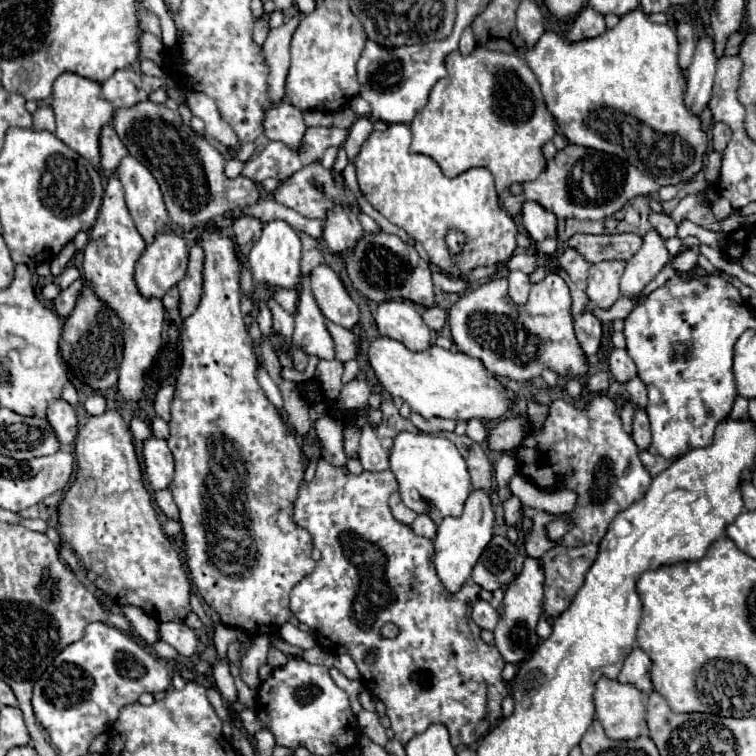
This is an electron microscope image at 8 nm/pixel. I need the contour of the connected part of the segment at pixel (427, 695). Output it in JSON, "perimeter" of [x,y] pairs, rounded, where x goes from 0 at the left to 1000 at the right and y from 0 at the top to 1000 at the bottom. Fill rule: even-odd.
{"perimeter":[[[429,608],[421,611],[415,635],[399,638],[397,643],[397,656],[389,669],[389,690],[410,704],[413,720],[423,728],[426,738],[418,743],[415,757],[386,778],[384,807],[399,825],[413,831],[421,854],[429,854],[444,868],[466,868],[479,892],[481,907],[495,923],[511,931],[511,947],[516,950],[526,981],[537,987],[566,960],[587,958],[601,987],[624,984],[638,971],[635,955],[640,955],[643,934],[648,947],[659,944],[656,950],[664,950],[661,931],[672,921],[669,902],[664,899],[664,884],[669,876],[653,854],[643,854],[635,847],[635,831],[630,825],[624,825],[624,836],[619,831],[619,796],[632,791],[635,775],[614,772],[606,786],[587,783],[571,746],[571,714],[550,709],[542,696],[529,693],[516,680],[513,656],[521,648],[526,648],[526,638],[516,622],[479,624],[476,630],[468,630]],[[513,823],[529,831],[526,841],[508,844],[503,839],[505,828]],[[489,865],[495,870],[492,878],[484,876],[484,868]]]}

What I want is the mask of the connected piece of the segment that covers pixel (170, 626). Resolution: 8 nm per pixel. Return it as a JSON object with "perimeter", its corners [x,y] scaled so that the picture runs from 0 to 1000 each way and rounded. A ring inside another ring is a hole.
{"perimeter":[[[212,823],[209,836],[212,836],[212,844],[225,854],[230,854],[238,868],[254,868],[259,862],[262,841],[243,823]]]}

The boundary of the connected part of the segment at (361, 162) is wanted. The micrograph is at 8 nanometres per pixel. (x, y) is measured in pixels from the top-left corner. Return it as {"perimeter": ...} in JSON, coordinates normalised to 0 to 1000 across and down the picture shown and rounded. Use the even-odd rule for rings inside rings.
{"perimeter":[[[516,164],[513,172],[508,172],[508,175],[495,172],[487,180],[487,185],[479,190],[479,196],[468,212],[468,220],[474,220],[474,225],[471,225],[474,246],[481,257],[481,262],[508,288],[513,288],[519,296],[524,296],[524,299],[534,302],[540,310],[545,310],[545,315],[561,325],[569,344],[598,362],[608,362],[608,357],[619,360],[627,352],[651,352],[659,347],[667,349],[683,331],[685,302],[683,302],[680,291],[661,278],[651,230],[643,222],[622,222],[603,235],[593,235],[585,230],[582,220],[569,206],[545,204],[542,185],[545,185],[545,175],[542,175],[540,164]],[[593,302],[606,302],[619,315],[614,331],[611,331],[611,339],[606,339],[606,341],[593,339],[593,333],[587,331],[587,307]]]}

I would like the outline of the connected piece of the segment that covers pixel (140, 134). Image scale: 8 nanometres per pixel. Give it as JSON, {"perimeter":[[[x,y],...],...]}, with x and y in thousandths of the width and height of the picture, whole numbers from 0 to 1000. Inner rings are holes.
{"perimeter":[[[190,132],[180,140],[153,143],[148,167],[172,206],[180,206],[212,243],[222,286],[241,307],[280,294],[280,288],[294,288],[312,275],[331,272],[344,262],[341,249],[317,249],[317,233],[302,235],[296,230],[296,204],[270,180],[262,180],[254,169],[241,164],[238,151],[217,138]]]}

